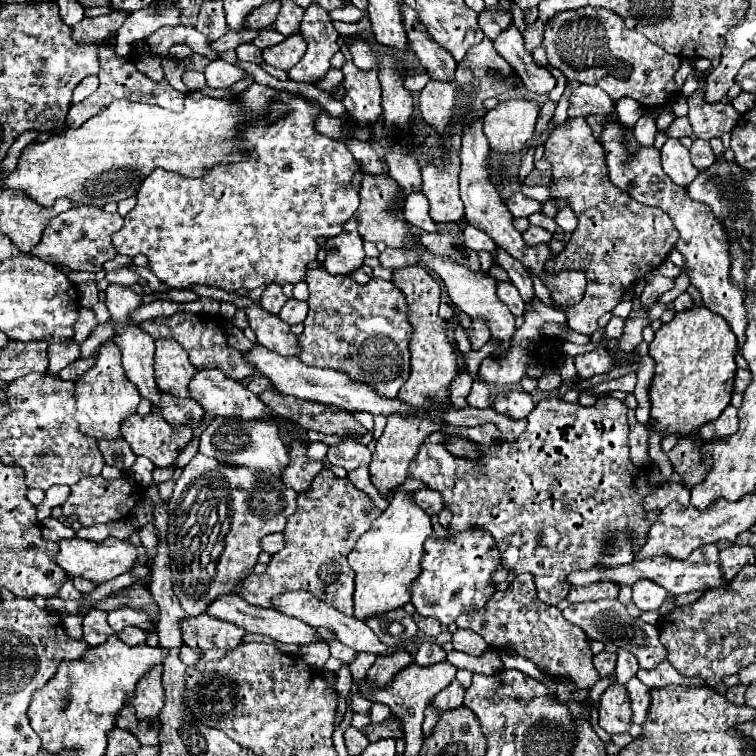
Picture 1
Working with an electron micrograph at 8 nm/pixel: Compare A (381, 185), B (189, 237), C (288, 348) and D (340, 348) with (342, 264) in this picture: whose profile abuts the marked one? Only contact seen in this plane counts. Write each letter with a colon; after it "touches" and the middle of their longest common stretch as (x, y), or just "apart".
A: touches (355, 231)
B: touches (335, 235)
C: apart
D: touches (333, 273)

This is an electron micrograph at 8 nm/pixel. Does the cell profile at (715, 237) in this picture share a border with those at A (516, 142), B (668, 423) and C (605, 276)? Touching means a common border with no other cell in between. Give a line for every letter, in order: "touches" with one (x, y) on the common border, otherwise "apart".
A: apart
B: touches (726, 323)
C: touches (636, 199)

